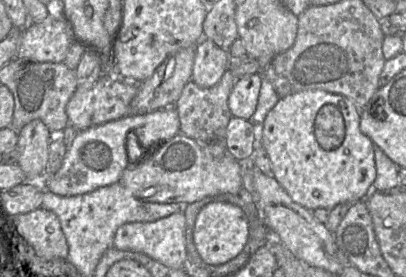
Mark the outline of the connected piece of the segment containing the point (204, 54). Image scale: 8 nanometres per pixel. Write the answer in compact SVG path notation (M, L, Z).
M202 38L195 46L191 81L201 88L217 84L229 66L229 50L223 50L213 41Z

